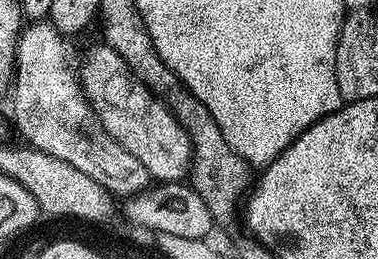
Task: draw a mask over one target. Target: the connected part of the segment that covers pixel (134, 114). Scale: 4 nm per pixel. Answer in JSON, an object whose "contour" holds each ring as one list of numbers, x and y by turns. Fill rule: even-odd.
{"contour":[[105,44,99,46,94,58,86,67,81,67,80,81,100,124,116,144,132,152,132,156,144,164,151,179,159,183,182,182,192,167,190,138,182,123,169,106,130,71,120,52]]}

